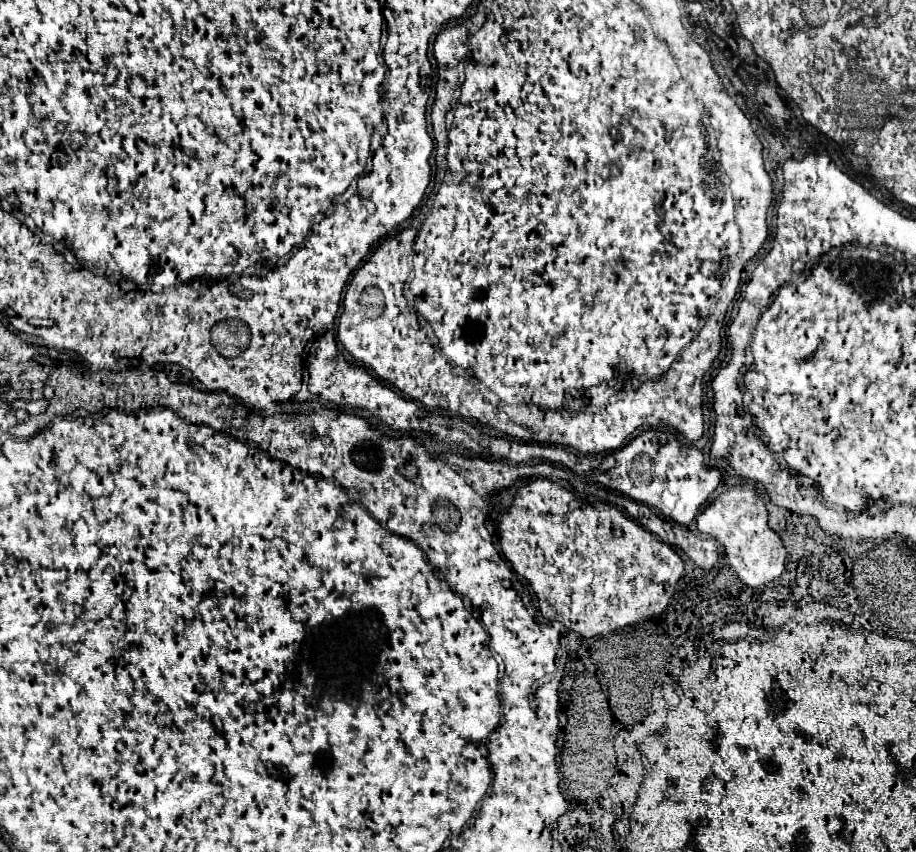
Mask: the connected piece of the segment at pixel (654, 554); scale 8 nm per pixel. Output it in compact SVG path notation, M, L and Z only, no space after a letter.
M538 478L516 492L514 510L500 518L498 534L504 556L534 588L542 616L558 620L568 630L586 638L611 634L642 618L658 616L668 606L676 590L674 586L682 576L682 558L622 510L608 504L582 504L572 492L546 478Z

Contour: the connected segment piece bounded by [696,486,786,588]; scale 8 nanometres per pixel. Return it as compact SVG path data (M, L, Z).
M736 486L728 492L722 492L706 510L696 518L698 530L702 534L710 534L724 550L730 566L736 570L738 578L750 586L758 588L776 580L784 570L786 548L780 536L768 528L768 514L764 500L750 486Z

